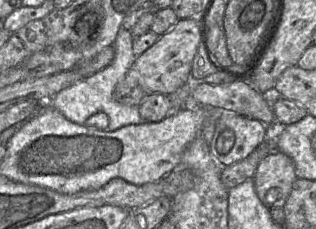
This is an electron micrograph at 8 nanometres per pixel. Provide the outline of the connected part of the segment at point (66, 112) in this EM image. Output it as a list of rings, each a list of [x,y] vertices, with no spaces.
[[[121,27],[112,45],[114,49],[114,59],[111,64],[60,91],[46,103],[58,110],[69,121],[78,125],[84,125],[89,117],[98,112],[103,112],[109,118],[109,125],[106,129],[108,131],[115,131],[124,126],[137,125],[144,122],[137,106],[120,104],[113,97],[116,85],[126,77],[135,62],[136,57],[133,53],[133,40],[134,37],[131,35],[130,31]]]

